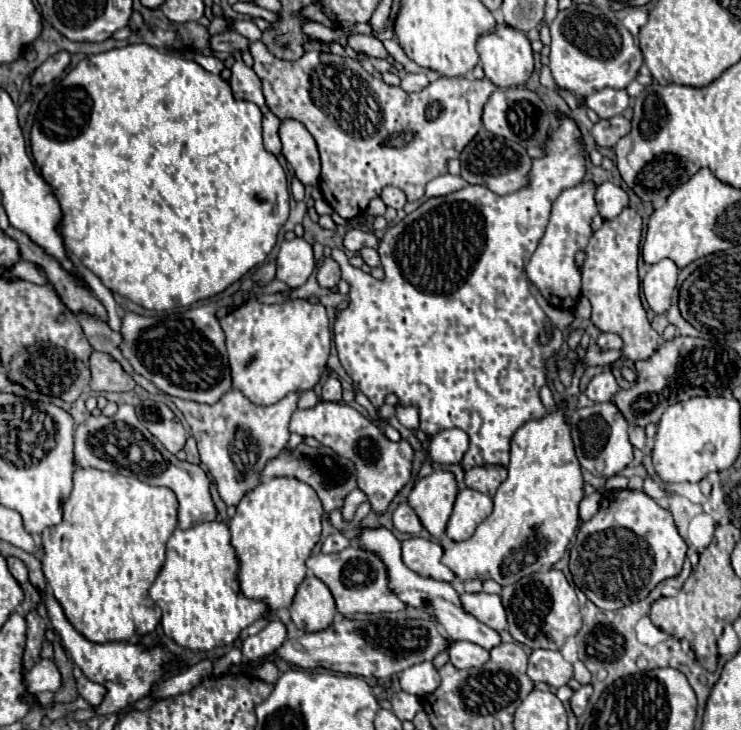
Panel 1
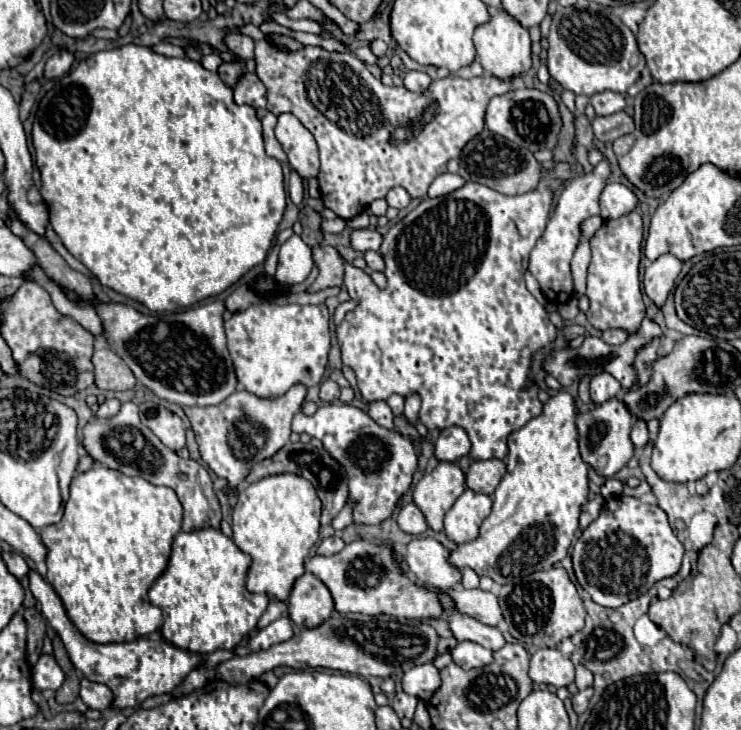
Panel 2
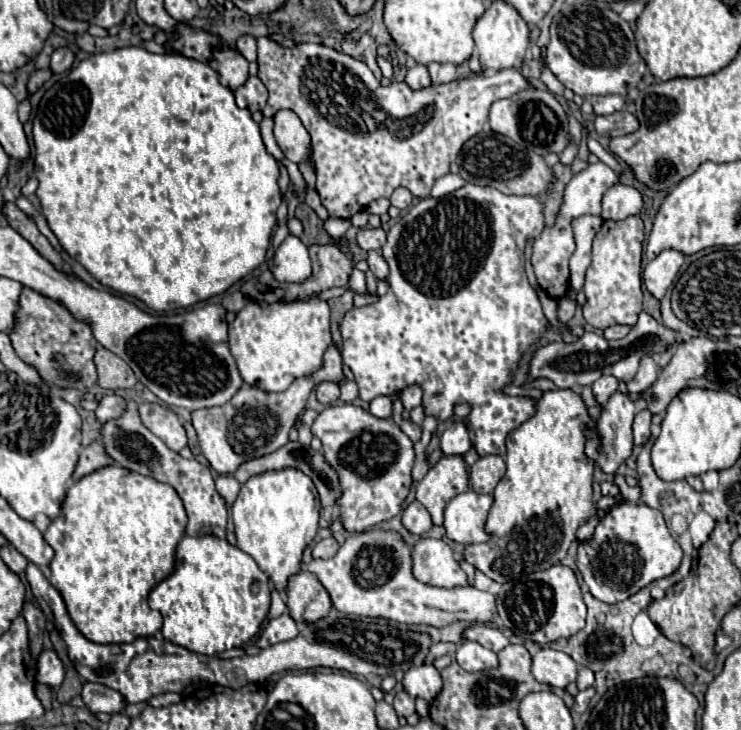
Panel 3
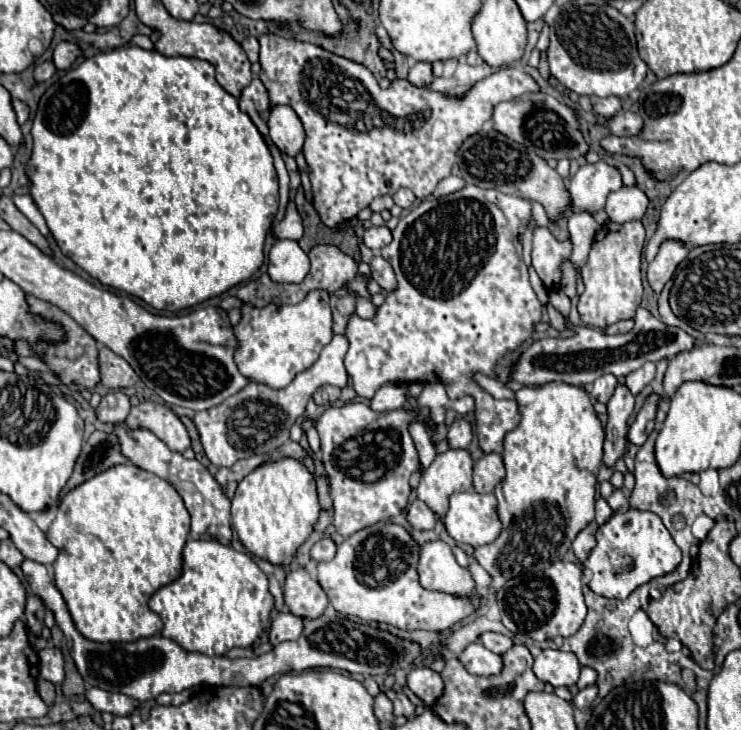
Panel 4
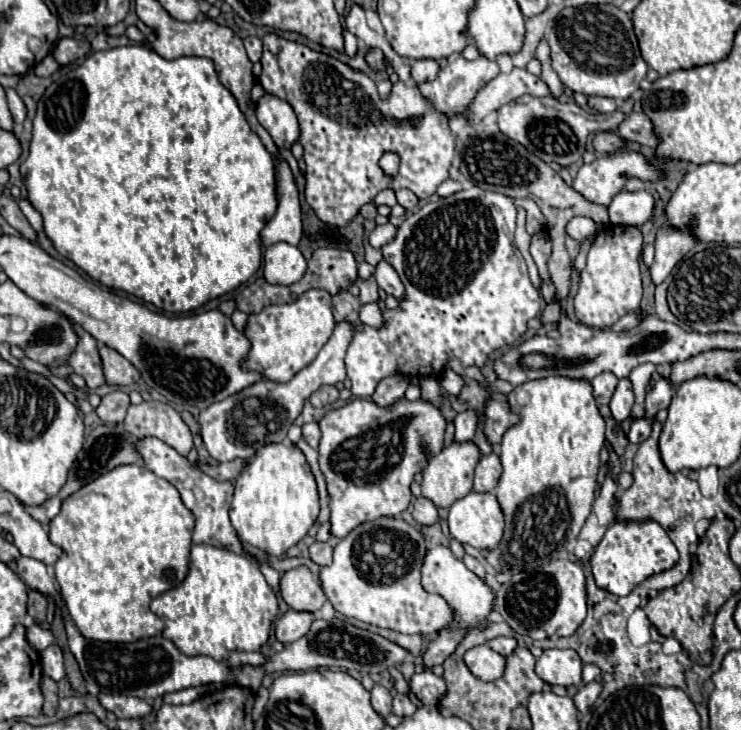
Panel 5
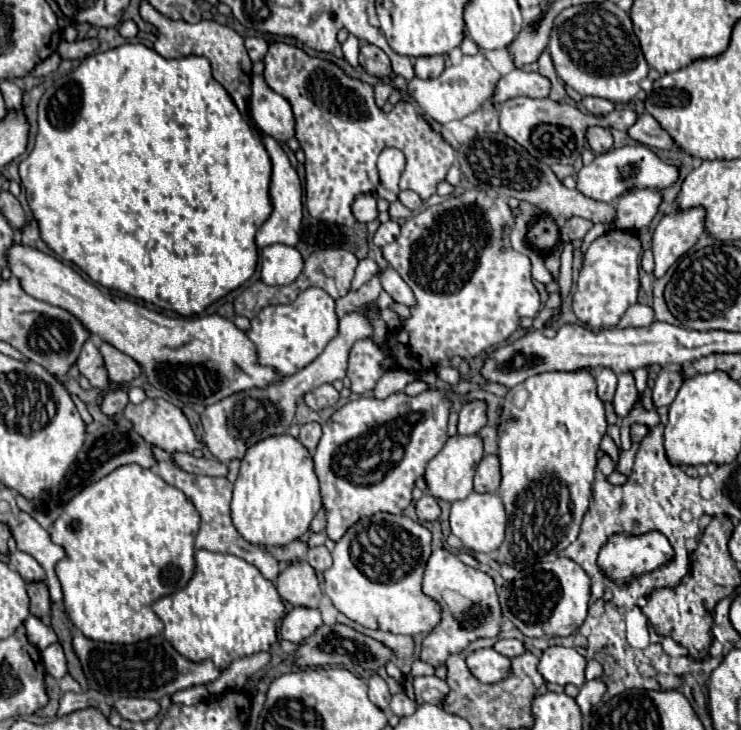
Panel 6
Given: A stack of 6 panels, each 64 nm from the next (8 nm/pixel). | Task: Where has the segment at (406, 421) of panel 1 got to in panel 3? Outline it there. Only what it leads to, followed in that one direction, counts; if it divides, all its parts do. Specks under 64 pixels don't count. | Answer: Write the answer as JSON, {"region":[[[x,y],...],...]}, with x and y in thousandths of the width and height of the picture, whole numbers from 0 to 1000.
{"region":[[[561,529],[545,532],[545,537],[543,537],[543,553],[545,553],[545,559],[548,559],[551,564],[553,564],[559,556],[570,553],[570,532],[561,532]]]}

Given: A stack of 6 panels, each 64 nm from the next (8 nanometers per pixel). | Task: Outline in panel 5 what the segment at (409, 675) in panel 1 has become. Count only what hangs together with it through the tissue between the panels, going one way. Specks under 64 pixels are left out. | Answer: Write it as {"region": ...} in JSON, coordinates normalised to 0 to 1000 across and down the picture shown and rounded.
{"region":[[[578,918],[570,921],[570,923],[559,923],[553,929],[553,942],[570,964],[591,964],[594,956],[599,953],[599,948],[602,948],[599,929],[588,926]]]}

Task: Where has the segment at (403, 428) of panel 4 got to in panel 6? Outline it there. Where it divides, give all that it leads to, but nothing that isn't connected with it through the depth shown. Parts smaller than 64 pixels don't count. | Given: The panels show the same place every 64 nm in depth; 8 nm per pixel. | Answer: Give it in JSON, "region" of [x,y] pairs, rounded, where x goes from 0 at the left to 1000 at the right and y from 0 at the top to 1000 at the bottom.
{"region":[[[580,532],[570,540],[551,542],[548,537],[526,540],[518,548],[483,545],[462,556],[448,567],[448,573],[435,581],[435,600],[429,605],[429,625],[424,619],[424,636],[429,627],[429,658],[435,671],[435,688],[440,699],[440,734],[445,740],[459,740],[464,729],[491,707],[507,701],[543,704],[556,688],[556,671],[564,655],[572,652],[575,636],[596,616],[605,603],[605,567],[610,548],[605,534]]]}

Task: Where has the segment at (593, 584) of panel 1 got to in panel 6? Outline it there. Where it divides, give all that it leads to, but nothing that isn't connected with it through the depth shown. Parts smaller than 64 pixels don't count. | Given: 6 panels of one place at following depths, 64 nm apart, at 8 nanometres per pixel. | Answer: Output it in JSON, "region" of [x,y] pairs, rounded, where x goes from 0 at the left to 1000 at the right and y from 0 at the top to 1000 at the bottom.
{"region":[[[874,729],[869,734],[839,734],[831,732],[821,740],[821,745],[812,751],[807,762],[807,773],[831,800],[848,797],[853,789],[864,789],[869,784],[885,781],[891,773],[899,773],[907,764],[907,748],[891,729]]]}

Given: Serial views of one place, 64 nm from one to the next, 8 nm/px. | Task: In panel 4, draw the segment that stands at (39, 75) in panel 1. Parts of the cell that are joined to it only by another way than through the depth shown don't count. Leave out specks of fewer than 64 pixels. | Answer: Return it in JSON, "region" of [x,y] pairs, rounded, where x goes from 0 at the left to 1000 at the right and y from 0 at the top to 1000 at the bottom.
{"region":[[[81,58],[73,66],[73,88],[78,96],[92,96],[105,77],[111,77],[111,68],[103,58]]]}

